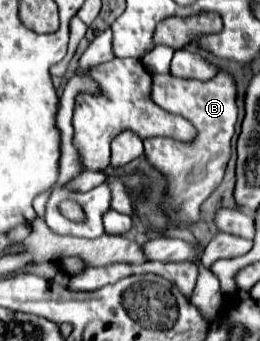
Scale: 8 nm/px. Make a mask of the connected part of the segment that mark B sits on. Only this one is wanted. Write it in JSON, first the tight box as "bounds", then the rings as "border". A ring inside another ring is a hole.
{"bounds":[145,72,237,228],"border":[[[151,72],[151,100],[161,100],[161,108],[187,118],[197,128],[193,144],[177,142],[173,138],[145,138],[147,162],[167,178],[167,198],[161,208],[177,226],[191,228],[199,220],[201,204],[221,184],[225,166],[229,162],[229,144],[237,122],[237,86],[231,72],[219,72],[215,78],[203,82],[193,78],[173,78],[173,74]],[[189,176],[189,182],[185,182]]]}

